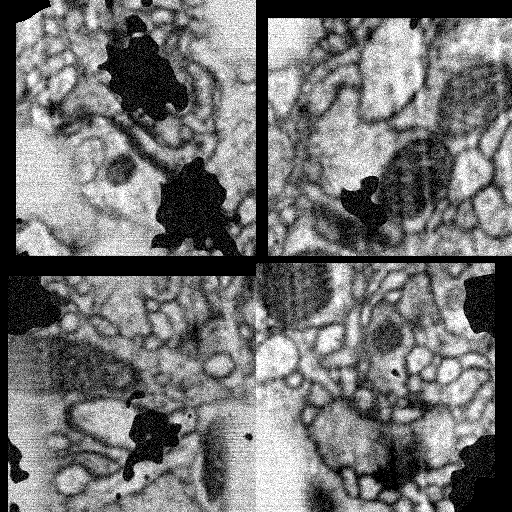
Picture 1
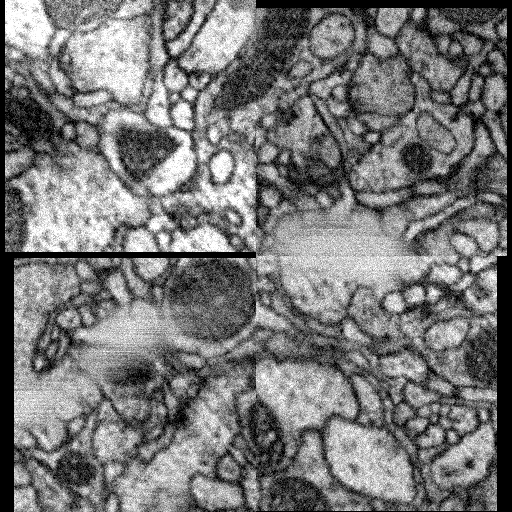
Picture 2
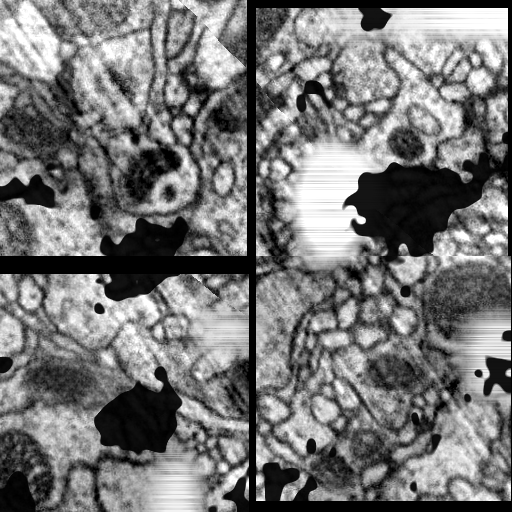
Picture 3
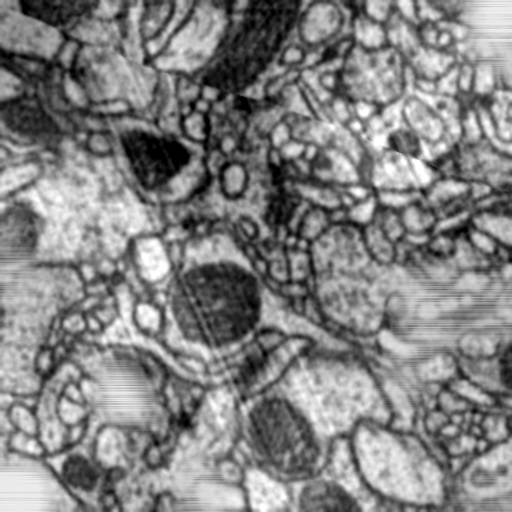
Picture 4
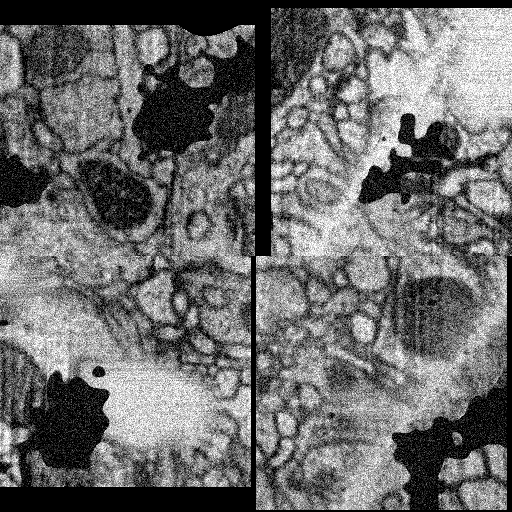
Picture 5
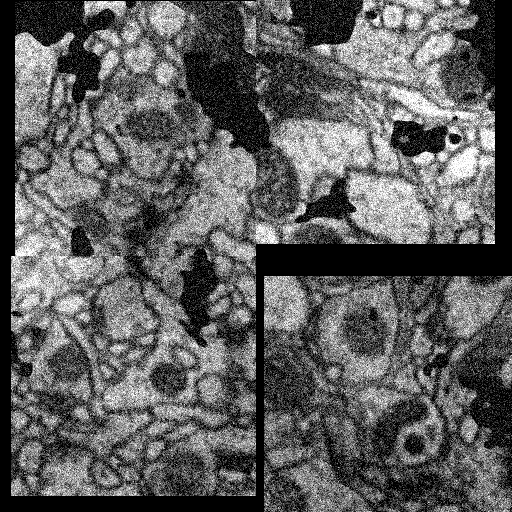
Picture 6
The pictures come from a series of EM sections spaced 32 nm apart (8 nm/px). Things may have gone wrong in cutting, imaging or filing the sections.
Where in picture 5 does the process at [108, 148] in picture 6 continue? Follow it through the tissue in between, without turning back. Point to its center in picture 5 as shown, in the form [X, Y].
[311, 400]

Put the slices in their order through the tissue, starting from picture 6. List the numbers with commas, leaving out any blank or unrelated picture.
6, 3, 2, 4, 1, 5

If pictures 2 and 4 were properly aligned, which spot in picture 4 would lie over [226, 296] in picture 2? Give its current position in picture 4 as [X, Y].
[230, 301]

